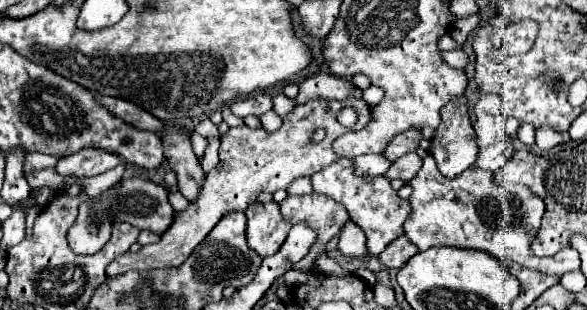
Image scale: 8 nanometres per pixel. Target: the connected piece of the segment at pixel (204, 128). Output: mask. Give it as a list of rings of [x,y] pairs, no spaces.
[[[204,119],[204,121],[200,121],[198,125],[196,125],[196,129],[194,129],[196,133],[200,133],[202,137],[210,137],[210,135],[216,135],[216,137],[220,137],[220,133],[218,133],[218,127],[210,121],[210,119]]]

